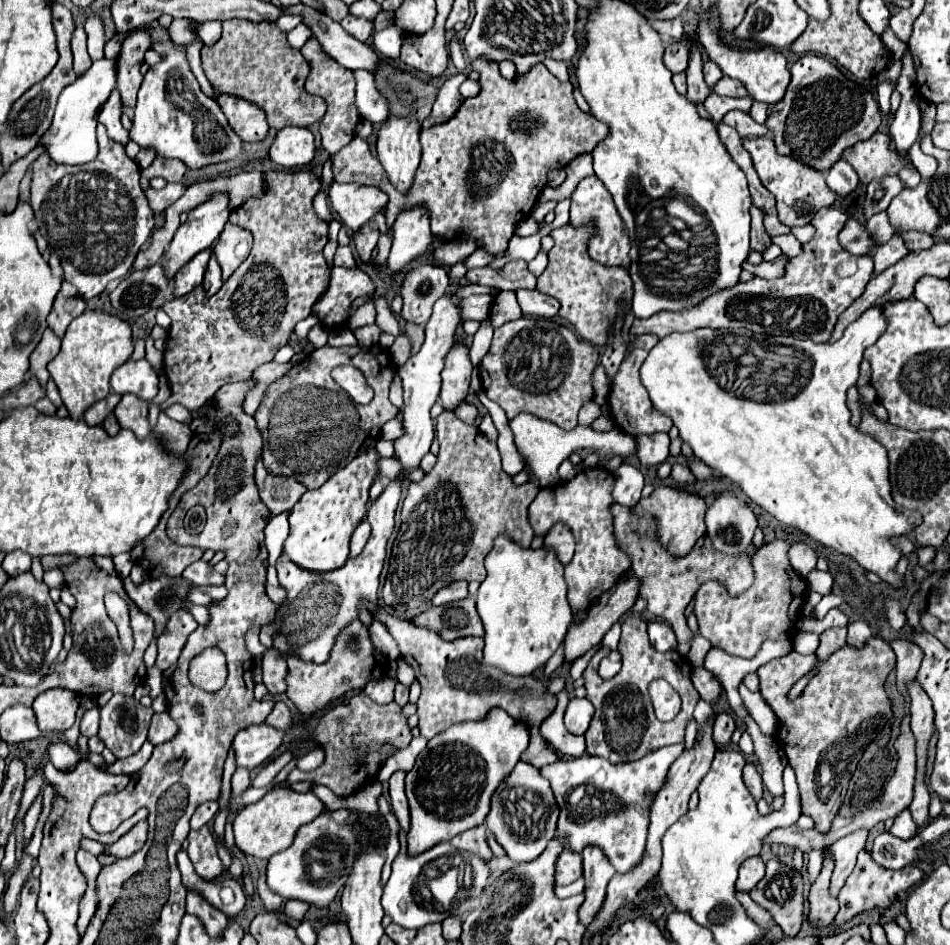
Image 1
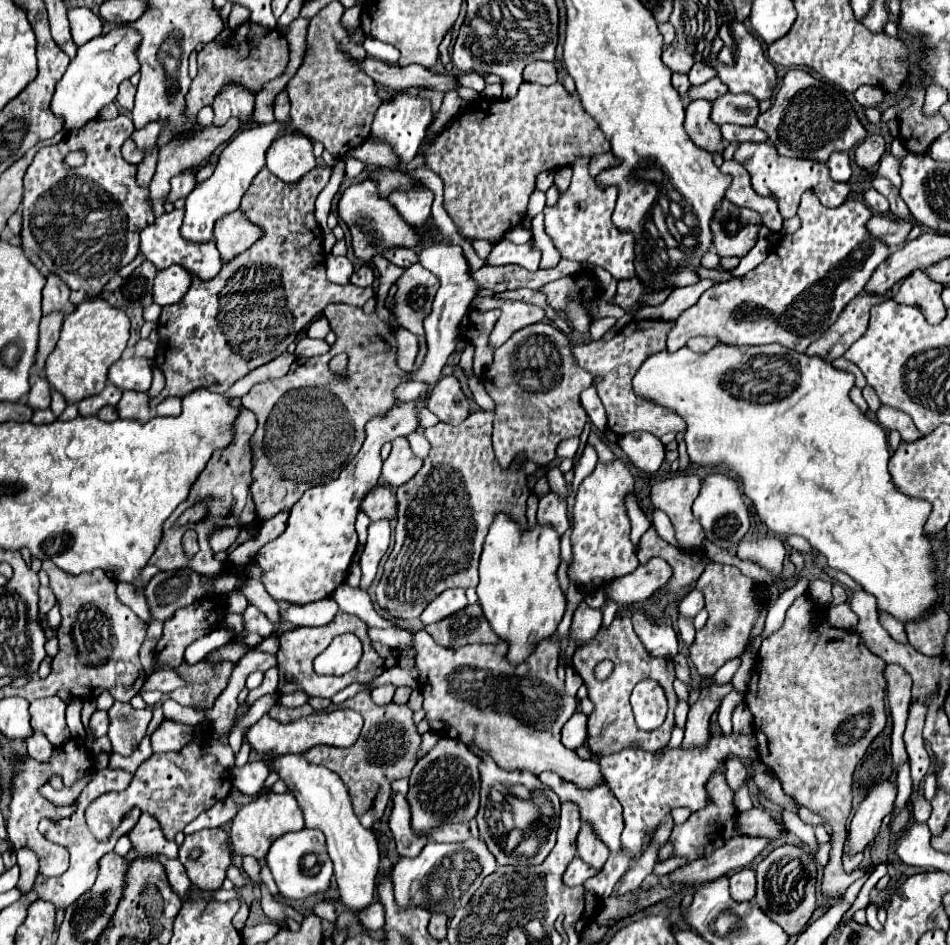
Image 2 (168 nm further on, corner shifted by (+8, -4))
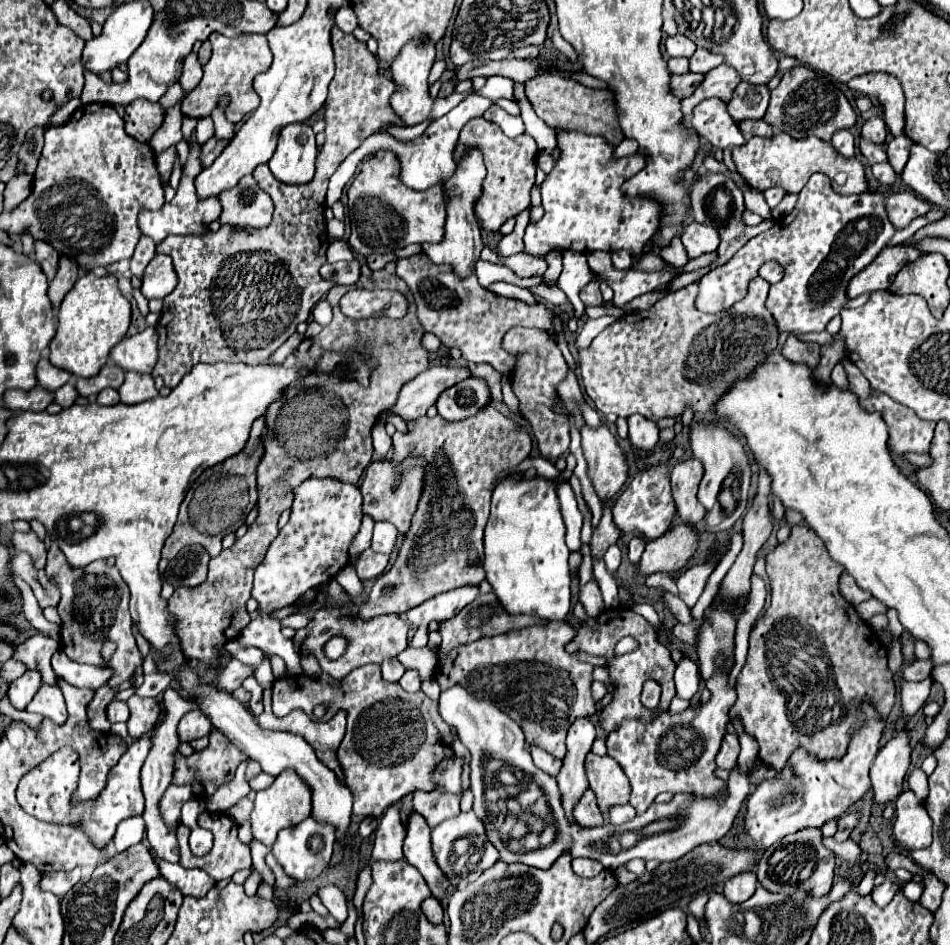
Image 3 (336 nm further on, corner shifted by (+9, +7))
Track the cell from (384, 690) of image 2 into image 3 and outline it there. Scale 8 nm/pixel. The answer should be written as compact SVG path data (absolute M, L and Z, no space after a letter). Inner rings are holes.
M388 658L382 662L382 676L388 682L398 682L404 672L406 672L406 668L398 662L398 658Z

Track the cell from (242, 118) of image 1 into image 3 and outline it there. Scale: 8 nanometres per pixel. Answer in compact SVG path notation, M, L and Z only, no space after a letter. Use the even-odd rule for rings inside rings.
M214 34L210 36L210 44L212 44L212 58L204 66L204 78L198 84L198 88L182 100L182 114L188 118L204 118L216 108L216 102L222 94L230 94L232 100L226 108L226 118L238 124L244 120L246 114L254 112L260 104L260 98L252 88L252 80L256 74L268 70L272 64L272 52L268 48L268 40L266 36L258 34L242 36L236 40L230 40L222 34Z

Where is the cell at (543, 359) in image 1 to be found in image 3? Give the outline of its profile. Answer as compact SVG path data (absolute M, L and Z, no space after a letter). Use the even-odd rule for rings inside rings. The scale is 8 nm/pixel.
M512 328L506 334L504 348L510 352L522 352L522 356L518 358L518 368L514 368L512 388L520 400L520 410L522 410L524 418L530 422L530 428L538 442L540 454L546 460L556 460L556 458L560 458L560 454L564 454L568 450L568 444L570 444L566 416L554 414L554 410L552 410L556 386L566 376L568 364L562 356L560 348L556 344L550 344L550 340L546 340L546 336L542 336L542 332L538 332L536 328Z

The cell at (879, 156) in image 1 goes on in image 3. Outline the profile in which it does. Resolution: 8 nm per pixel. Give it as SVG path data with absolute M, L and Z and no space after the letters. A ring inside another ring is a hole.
M882 110L882 114L872 116L870 120L864 122L862 136L866 136L868 140L874 140L876 144L884 144L886 142L888 128L886 128L886 122L884 122L884 110Z

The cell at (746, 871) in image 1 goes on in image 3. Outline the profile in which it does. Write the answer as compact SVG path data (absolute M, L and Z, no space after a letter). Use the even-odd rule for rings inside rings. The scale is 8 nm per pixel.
M742 872L742 876L734 876L724 884L724 898L732 904L742 904L754 894L756 884L758 880L754 872Z

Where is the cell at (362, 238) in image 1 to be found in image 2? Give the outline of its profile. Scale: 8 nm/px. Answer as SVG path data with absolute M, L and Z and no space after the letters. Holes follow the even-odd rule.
M363 265L361 269L357 269L353 275L351 275L351 283L357 285L357 287L369 287L373 283L373 269L369 265Z

